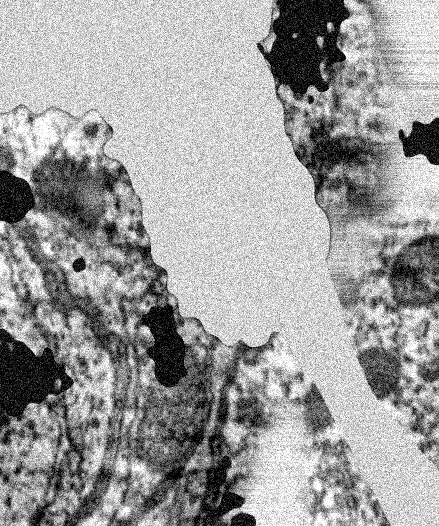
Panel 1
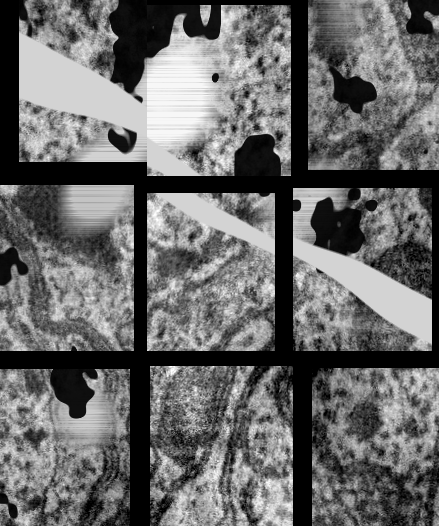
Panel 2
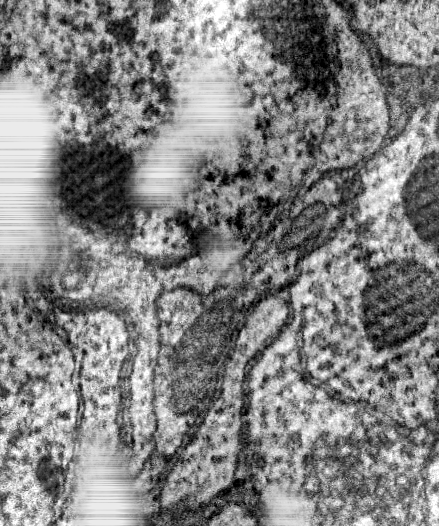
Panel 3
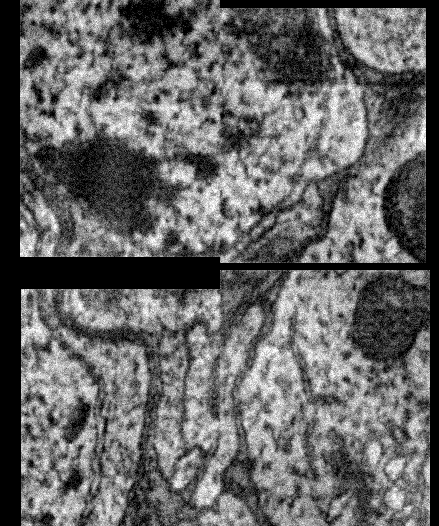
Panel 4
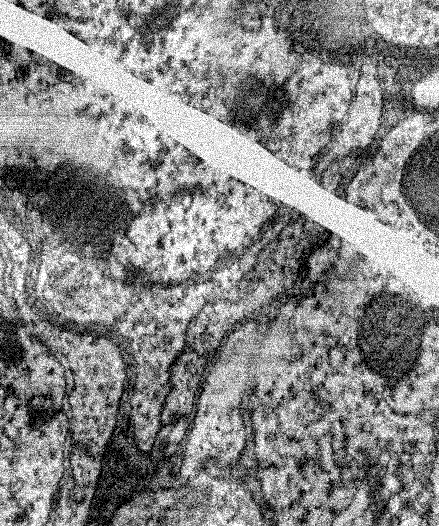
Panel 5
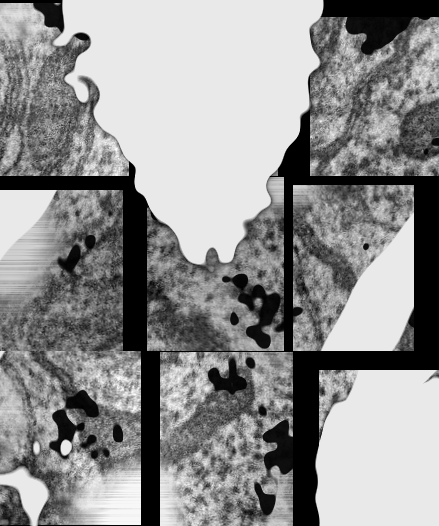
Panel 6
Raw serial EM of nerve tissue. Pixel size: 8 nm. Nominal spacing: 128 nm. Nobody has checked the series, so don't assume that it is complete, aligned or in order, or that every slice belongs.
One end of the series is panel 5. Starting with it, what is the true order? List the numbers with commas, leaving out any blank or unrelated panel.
5, 4, 3, 2, 1, 6

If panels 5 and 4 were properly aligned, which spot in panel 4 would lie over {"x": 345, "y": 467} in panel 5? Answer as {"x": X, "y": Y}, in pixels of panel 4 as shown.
{"x": 344, "y": 458}

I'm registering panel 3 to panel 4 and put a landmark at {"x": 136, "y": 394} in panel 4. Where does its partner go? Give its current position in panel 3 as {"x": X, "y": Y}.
{"x": 115, "y": 368}

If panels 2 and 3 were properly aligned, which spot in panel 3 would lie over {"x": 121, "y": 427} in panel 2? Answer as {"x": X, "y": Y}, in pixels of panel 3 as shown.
{"x": 143, "y": 397}

